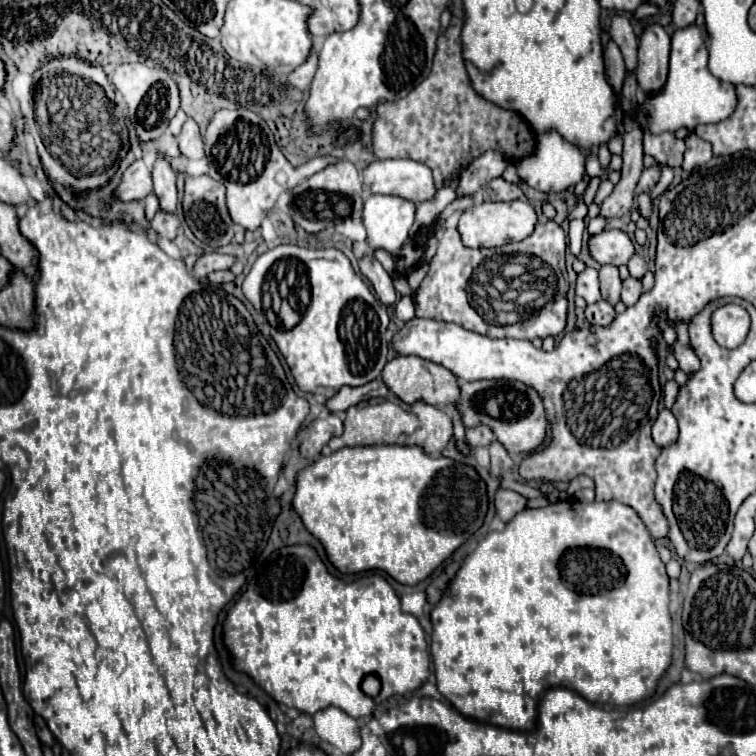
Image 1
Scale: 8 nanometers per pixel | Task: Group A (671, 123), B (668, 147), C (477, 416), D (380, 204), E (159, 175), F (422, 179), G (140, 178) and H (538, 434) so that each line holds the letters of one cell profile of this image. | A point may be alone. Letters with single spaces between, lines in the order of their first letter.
A
B
C H
D
E
F
G

